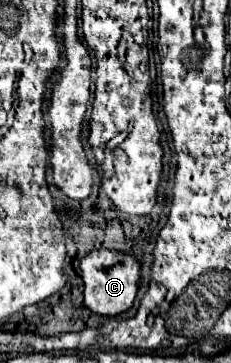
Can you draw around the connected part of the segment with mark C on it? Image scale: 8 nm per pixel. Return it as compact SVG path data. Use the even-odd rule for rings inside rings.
M95 250L81 260L81 278L85 282L85 306L101 316L119 316L133 306L139 280L141 280L141 262L131 254L115 250Z

